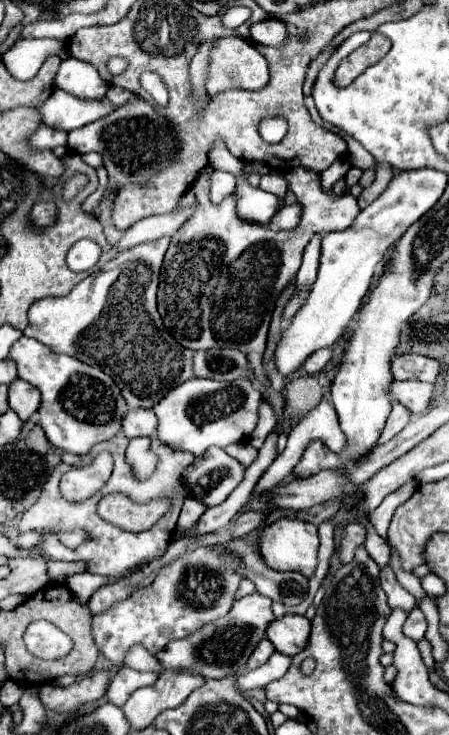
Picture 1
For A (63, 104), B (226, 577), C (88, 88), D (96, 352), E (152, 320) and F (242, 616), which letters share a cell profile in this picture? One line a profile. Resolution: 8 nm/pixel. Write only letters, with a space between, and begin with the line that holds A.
A
B
C
D E
F

